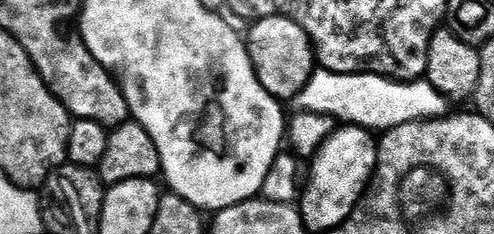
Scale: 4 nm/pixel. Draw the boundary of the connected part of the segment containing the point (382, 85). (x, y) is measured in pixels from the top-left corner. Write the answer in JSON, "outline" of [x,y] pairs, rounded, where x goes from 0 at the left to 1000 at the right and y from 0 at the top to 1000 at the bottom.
{"outline":[[[642,299],[632,312],[628,350],[605,393],[595,432],[597,457],[617,462],[623,479],[650,479],[674,496],[704,538],[763,556],[761,547],[810,547],[834,538],[844,521],[889,504],[901,491],[903,415],[879,385],[862,333],[848,342],[789,342],[783,325],[757,325],[725,308],[660,308]]]}

